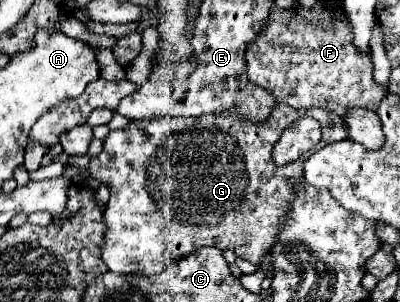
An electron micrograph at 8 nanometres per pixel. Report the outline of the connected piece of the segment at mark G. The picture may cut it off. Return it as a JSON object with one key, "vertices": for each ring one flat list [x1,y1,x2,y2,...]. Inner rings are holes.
{"vertices":[[288,104,274,108,274,116,270,116,266,124,246,124,246,120,238,120,234,112,216,112,198,118,168,116,134,120,122,130,110,130,104,138,104,150,96,158,90,158,88,164,90,176,110,188,110,200,104,210,106,234,102,244,102,260,108,270,116,274,154,276,164,270,164,264,176,262,202,246,216,246,220,250,230,248,238,258,260,264,274,246,274,240,278,240,278,232,282,232,282,224,286,224,294,196,304,188,304,160,276,166,270,158,270,150,276,142,276,132,304,116,312,116,322,124,322,142,318,148,332,142,332,138,348,138,346,124,342,124,342,118,334,116,334,112,322,108,296,110]]}

